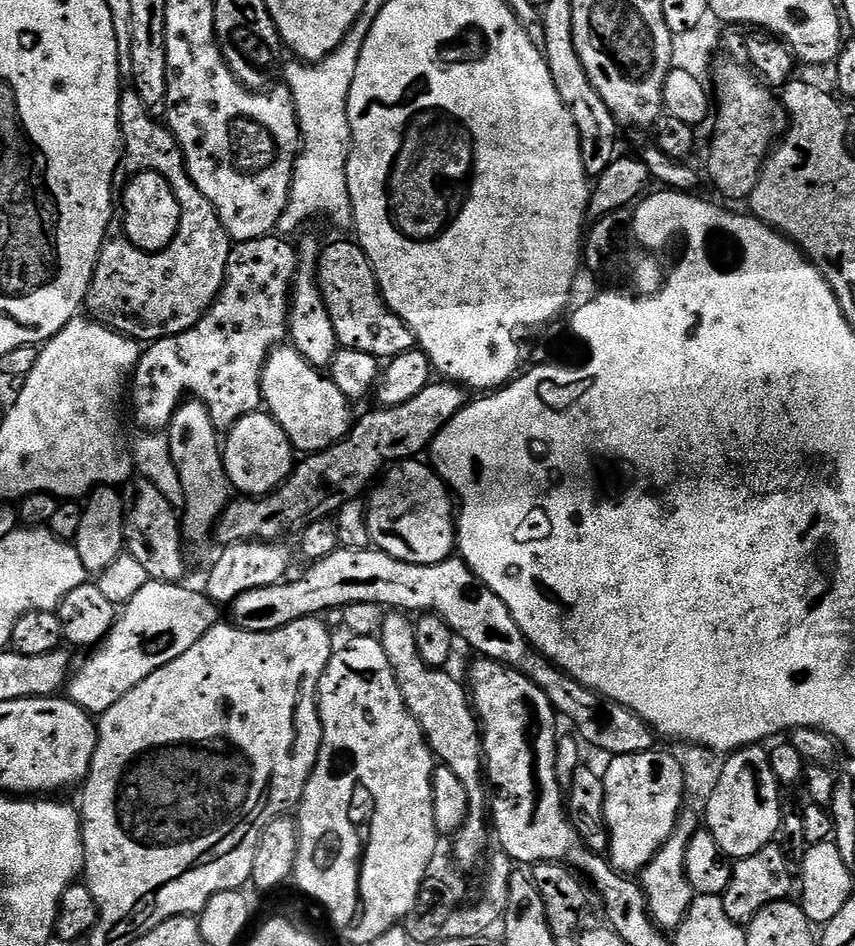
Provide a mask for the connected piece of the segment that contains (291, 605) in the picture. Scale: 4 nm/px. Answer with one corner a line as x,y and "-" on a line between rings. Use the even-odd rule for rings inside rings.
375,546
366,548
339,547
326,558
309,563
307,567
308,569
297,580
289,579
287,582
246,590
246,594
242,594
230,605
230,612
236,615
235,623
239,627
245,628
247,632
269,632
270,630
278,630
282,626
290,626
290,622
298,622
307,616
319,617
321,614
327,614
333,610
343,610
350,603
360,602
376,603
383,605
385,609
403,610
408,614
416,612
415,614
442,616
444,621
451,626
453,633
459,639
461,636
483,659
509,664
512,668
517,668
523,676
534,681
550,698
553,710
563,719
565,716
576,727
574,729
575,735
583,743
585,740
590,747
597,748
600,752
608,752
609,757
621,756
622,754
642,754
653,751
657,747
656,732
637,712
618,702
607,700
606,697
600,696
594,690
582,686
582,682
578,682
574,677
565,674
545,656
537,654
522,634
518,622
514,622
514,614
510,614
506,602
502,602
502,598
498,598
498,594
494,594
494,590
490,590
490,586
486,586
477,578
474,570
463,558
449,558
437,564
422,566
421,564
402,562
398,558
380,551

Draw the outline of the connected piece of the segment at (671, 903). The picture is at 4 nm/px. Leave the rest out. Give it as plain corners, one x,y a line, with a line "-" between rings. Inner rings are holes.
685,811
677,820
670,838
654,854
654,858
644,867
644,871
639,873
638,883
644,889
648,899
648,912
652,915
652,921
659,928
665,930
675,930
680,925
682,918
690,910
694,893
692,883
688,877
688,867
686,866
686,850
692,841
692,835
701,827
702,820
699,815

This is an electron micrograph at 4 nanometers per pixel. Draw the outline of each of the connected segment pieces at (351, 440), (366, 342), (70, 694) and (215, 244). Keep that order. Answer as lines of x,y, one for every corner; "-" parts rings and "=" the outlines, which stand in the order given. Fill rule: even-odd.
428,383
410,398
410,402
402,402
393,408
373,407
373,412
353,423
343,440
320,452
305,455
301,459
304,461
293,467
292,473
276,491
266,496
233,499
216,521
215,539
220,539
224,546
250,540
283,541
287,532
295,533
310,522
331,517
346,502
363,497
373,481
389,466
419,457
419,452
427,453
432,439
470,400
469,393
461,385
439,383
=
340,240
329,248
327,245
318,261
318,283
326,310
330,310
330,322
334,322
334,334
340,348
353,348
387,362
417,347
416,336
380,295
372,263
359,243
=
148,580
134,598
117,615
116,624
106,638
87,653
84,661
69,675
66,685
67,699
84,712
99,718
114,702
126,698
138,682
146,682
154,670
162,670
166,662
182,658
202,634
221,623
221,609
203,591
183,588
183,583
=
124,90
120,93
120,139
122,155
120,168
128,174
156,171
164,175
166,181
173,187
181,206
181,224
178,226
175,238
161,252
144,252
134,246
123,231
116,230
104,237
104,245
88,287
86,312
91,319
107,328
113,328
123,336
137,342
161,340
174,334
182,334
193,328
196,323
208,313
208,308
224,287
226,280
226,262
232,253
233,239
222,226
216,208
194,186
188,168
184,164
184,151
171,131
157,117
149,112
146,102
138,98
134,90

